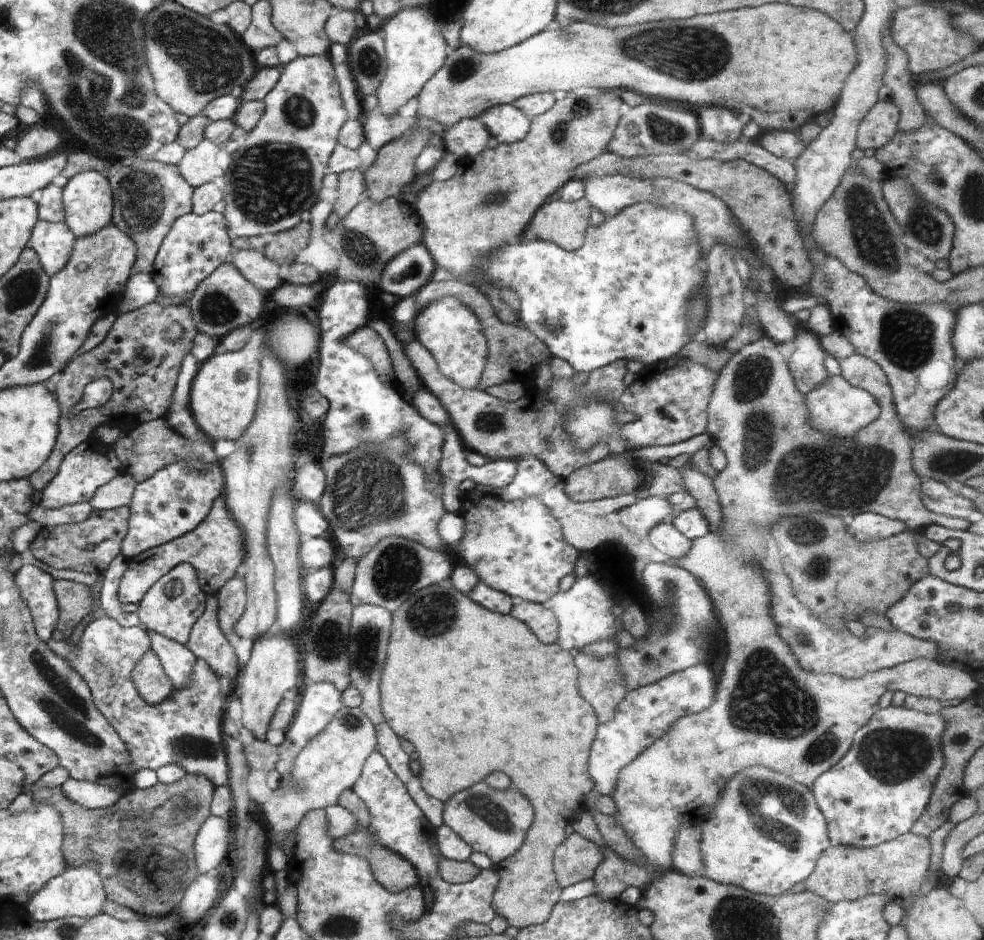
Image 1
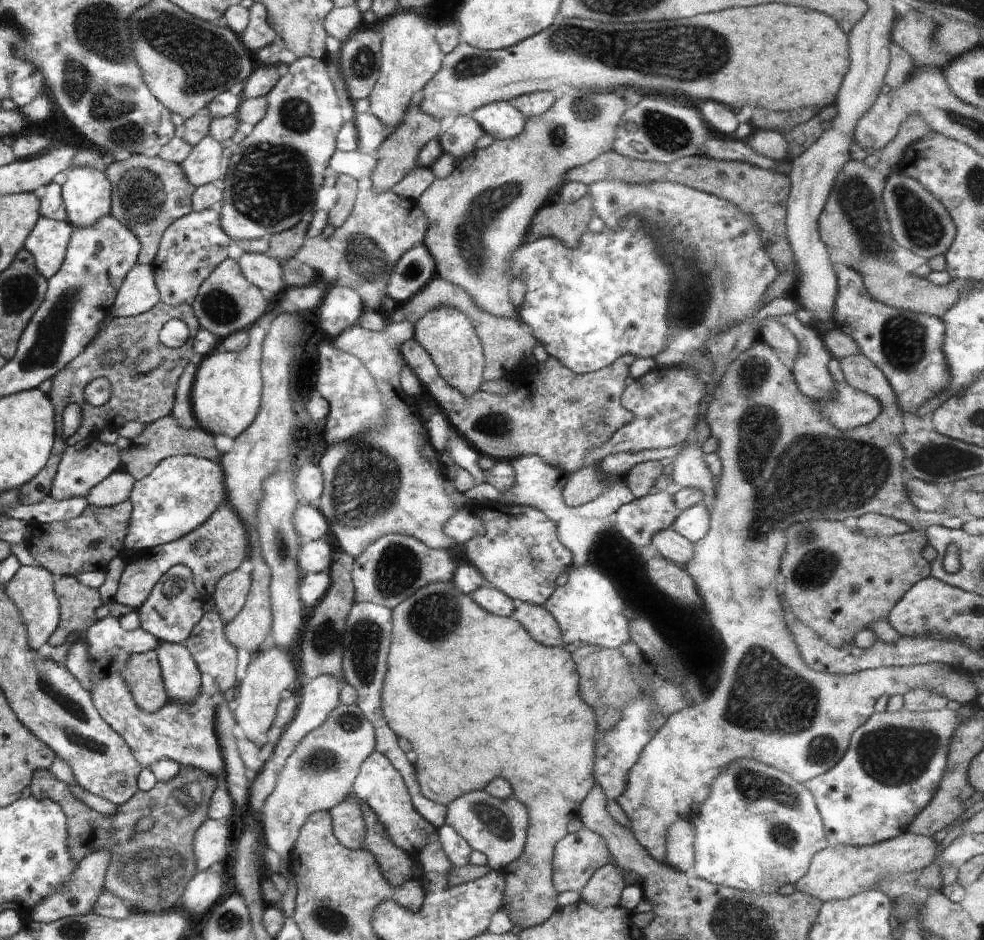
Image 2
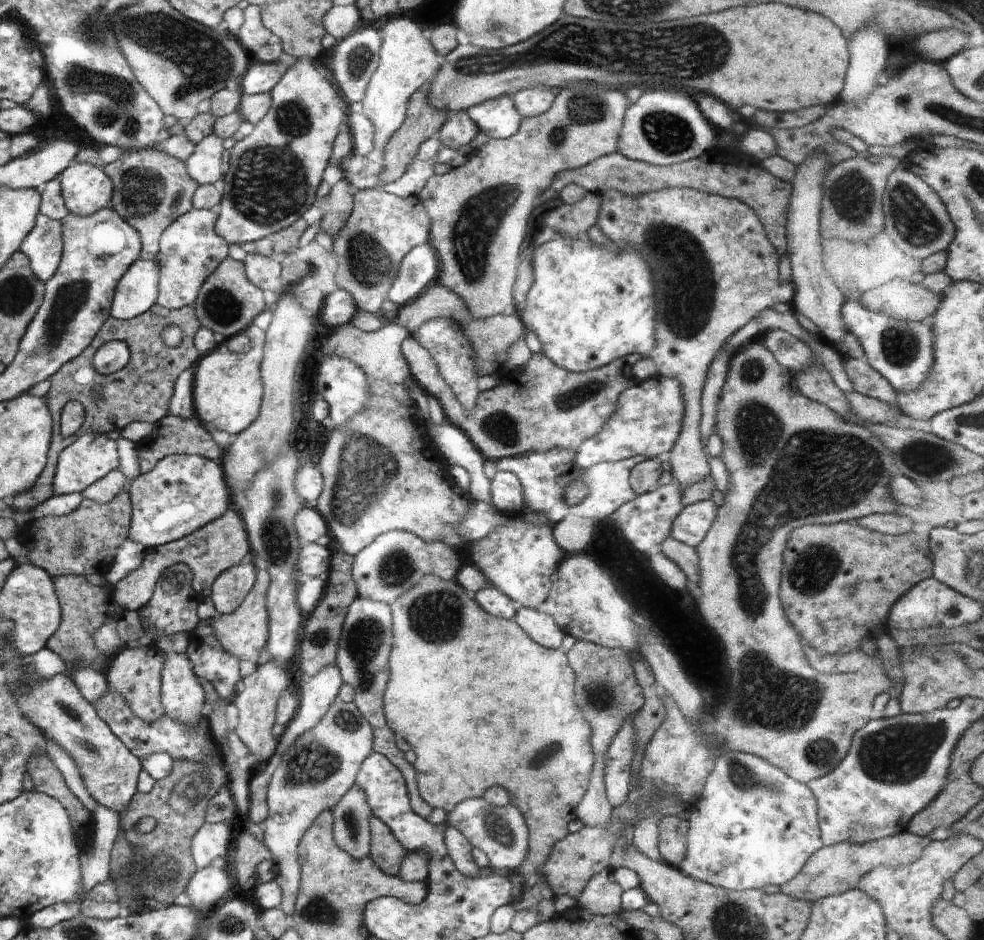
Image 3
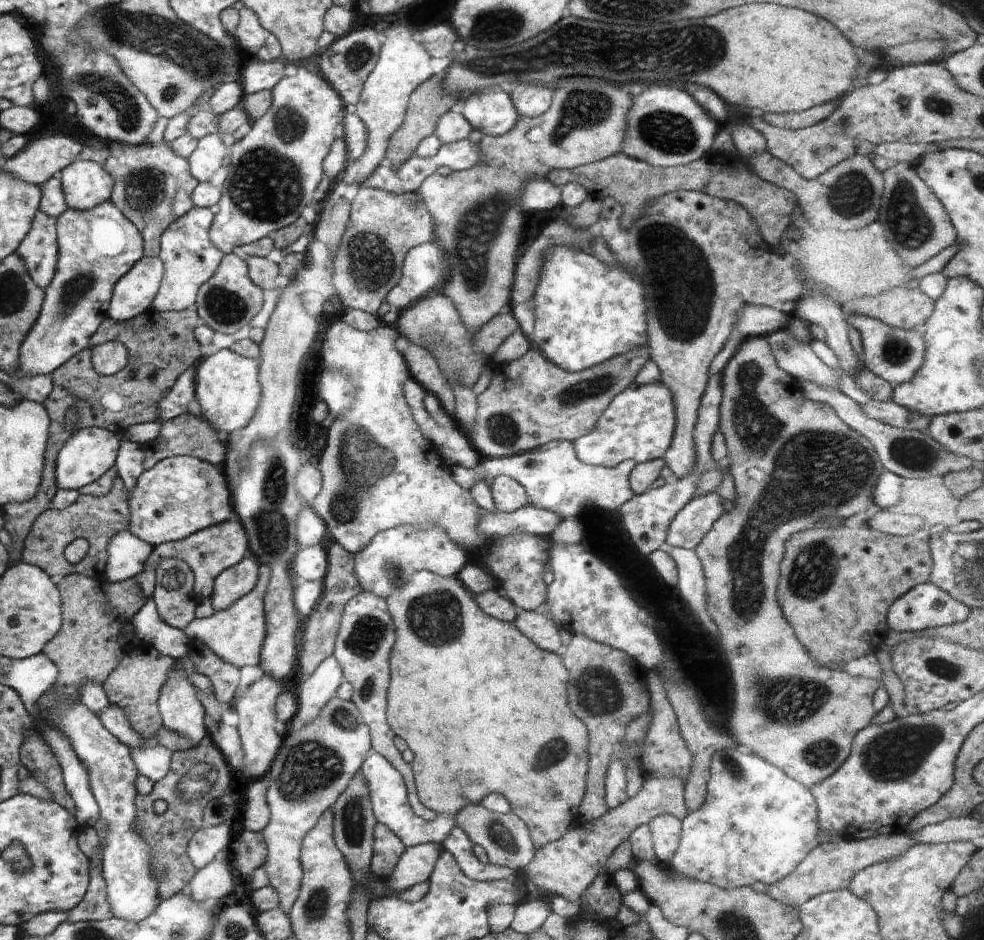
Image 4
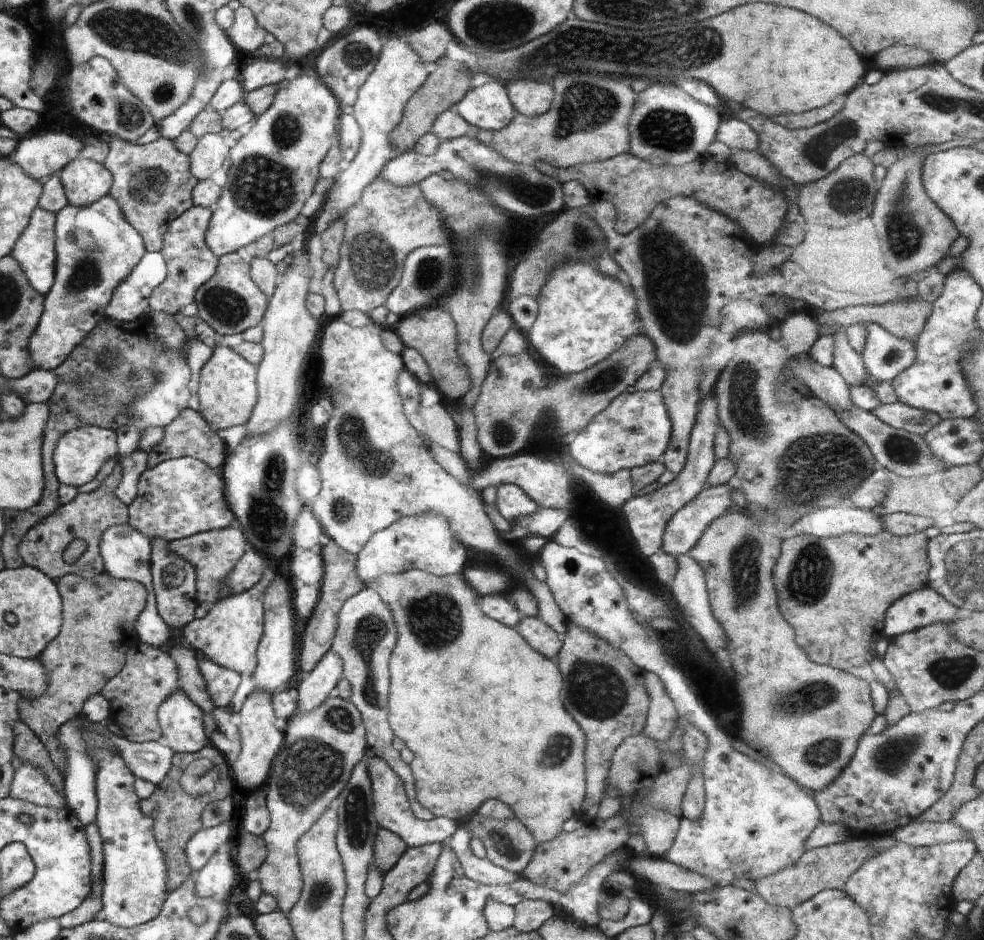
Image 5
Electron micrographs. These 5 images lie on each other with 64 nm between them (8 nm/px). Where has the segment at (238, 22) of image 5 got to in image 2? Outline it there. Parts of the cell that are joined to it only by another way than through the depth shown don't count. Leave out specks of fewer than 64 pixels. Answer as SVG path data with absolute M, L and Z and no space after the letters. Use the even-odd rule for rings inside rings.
M253 3L248 9L248 14L248 26L241 34L240 40L252 54L279 40L277 32L268 24L267 10L263 4Z

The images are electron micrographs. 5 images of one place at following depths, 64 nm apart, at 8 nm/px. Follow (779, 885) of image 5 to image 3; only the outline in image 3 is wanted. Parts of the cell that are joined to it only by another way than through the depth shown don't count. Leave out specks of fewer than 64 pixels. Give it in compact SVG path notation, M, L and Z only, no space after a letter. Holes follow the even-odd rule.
M906 830L902 834L864 842L864 844L839 842L834 846L824 845L808 858L808 862L798 872L798 876L794 876L788 884L782 885L780 892L788 894L790 898L808 900L808 902L822 900L827 896L838 896L848 890L857 889L858 882L862 882L862 876L870 874L870 870L880 867L898 868L898 866L912 864L922 856L924 848L930 844L932 838L918 836Z

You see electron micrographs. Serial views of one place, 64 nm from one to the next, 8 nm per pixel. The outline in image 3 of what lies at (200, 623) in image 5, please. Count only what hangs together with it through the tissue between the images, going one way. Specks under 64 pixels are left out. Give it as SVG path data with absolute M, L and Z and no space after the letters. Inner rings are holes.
M253 553L253 561L256 568L256 582L250 589L250 592L244 598L244 602L231 612L215 618L210 622L218 642L222 644L224 650L228 650L230 654L234 654L240 660L248 660L252 664L256 664L260 660L262 647L266 644L269 635L268 610L266 610L267 588L270 582L269 572L265 561Z

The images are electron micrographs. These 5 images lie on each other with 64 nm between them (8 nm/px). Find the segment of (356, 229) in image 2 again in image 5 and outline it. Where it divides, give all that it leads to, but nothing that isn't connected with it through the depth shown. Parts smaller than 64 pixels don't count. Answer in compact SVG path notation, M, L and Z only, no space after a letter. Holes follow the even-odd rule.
M377 176L366 186L360 202L345 214L344 223L340 260L333 272L333 285L342 311L358 310L369 314L374 308L384 305L390 292L401 281L402 264L412 250L420 246L448 244L452 240L452 234L442 222L440 210L426 202L419 184L394 186L382 176Z

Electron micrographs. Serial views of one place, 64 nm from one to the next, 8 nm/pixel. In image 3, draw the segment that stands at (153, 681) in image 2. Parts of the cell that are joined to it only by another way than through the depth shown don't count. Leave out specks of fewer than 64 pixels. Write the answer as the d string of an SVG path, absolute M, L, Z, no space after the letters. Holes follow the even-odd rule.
M156 644L150 650L144 648L122 650L112 662L107 676L107 686L112 692L116 690L118 694L122 694L122 698L126 698L126 702L130 704L138 718L145 719L146 722L156 722L162 714L165 714L161 692L162 668L164 668L164 651Z

